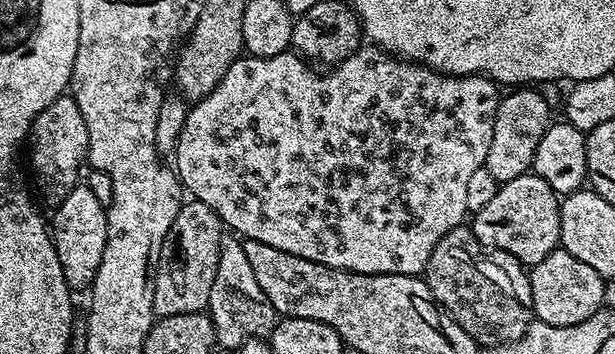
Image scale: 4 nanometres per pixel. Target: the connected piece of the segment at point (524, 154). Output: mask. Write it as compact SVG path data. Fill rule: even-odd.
M512 88L500 99L498 112L494 116L494 136L490 136L490 152L486 152L483 164L497 184L529 173L534 152L538 152L538 143L542 141L542 136L546 136L550 125L550 102L540 90L536 90L539 89Z

